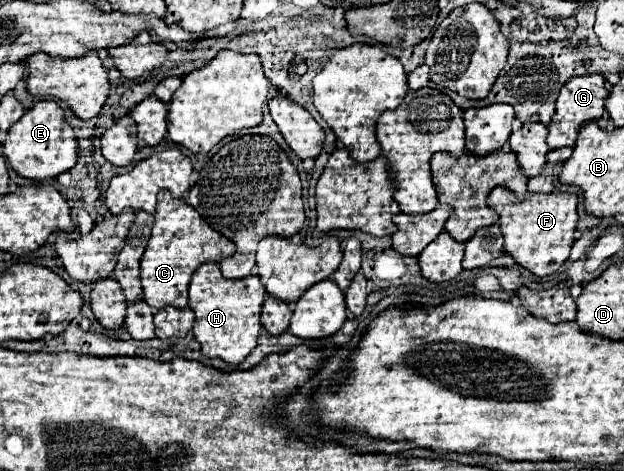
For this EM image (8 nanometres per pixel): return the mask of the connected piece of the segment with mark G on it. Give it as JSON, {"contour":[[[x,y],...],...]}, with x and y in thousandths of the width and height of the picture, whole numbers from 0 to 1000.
{"contour":[[[936,159],[936,163],[917,163],[897,193],[891,210],[891,240],[878,265],[878,308],[881,316],[901,316],[901,312],[920,312],[923,287],[929,270],[942,257],[955,257],[962,274],[971,274],[974,265],[974,240],[968,231],[968,214],[974,206],[971,168],[965,159]]]}

